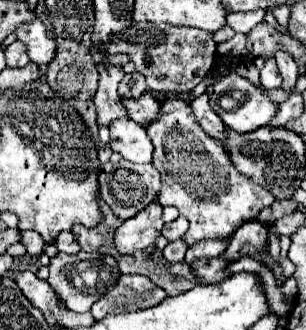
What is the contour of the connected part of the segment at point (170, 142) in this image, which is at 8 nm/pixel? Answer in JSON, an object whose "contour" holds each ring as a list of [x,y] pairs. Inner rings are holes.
{"contour":[[[178,97],[162,99],[160,117],[146,129],[154,143],[154,167],[162,175],[162,189],[158,195],[160,205],[174,205],[182,217],[190,221],[190,229],[184,235],[188,245],[202,239],[230,239],[230,235],[246,221],[256,221],[264,207],[270,207],[276,199],[264,187],[256,187],[250,179],[244,179],[232,167],[222,145],[208,137],[192,115],[188,103]]]}

